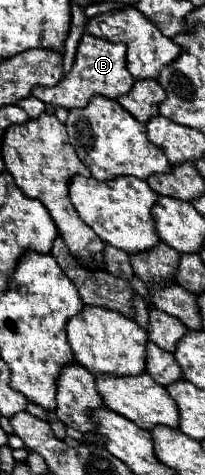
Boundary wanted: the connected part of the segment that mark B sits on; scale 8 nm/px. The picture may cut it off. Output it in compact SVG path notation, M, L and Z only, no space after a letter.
M83 34L71 72L53 88L35 86L33 96L55 108L61 106L65 110L73 110L73 108L85 108L89 104L89 100L97 94L117 100L119 96L127 94L133 88L133 84L135 84L135 80L125 66L125 44L121 44L121 42L113 44L109 40L91 36L91 34Z

